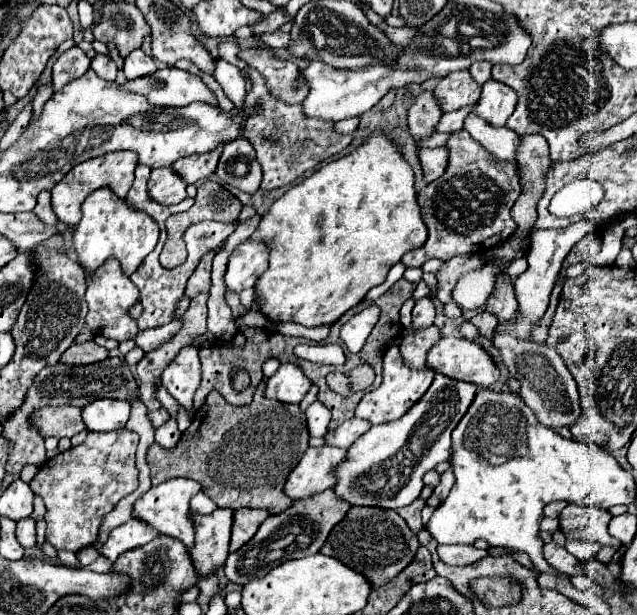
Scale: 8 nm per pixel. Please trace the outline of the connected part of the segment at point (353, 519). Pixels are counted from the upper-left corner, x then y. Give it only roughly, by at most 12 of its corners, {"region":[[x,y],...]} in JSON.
{"region":[[352,507],[322,555],[370,581],[394,579],[418,537],[396,511]]}

